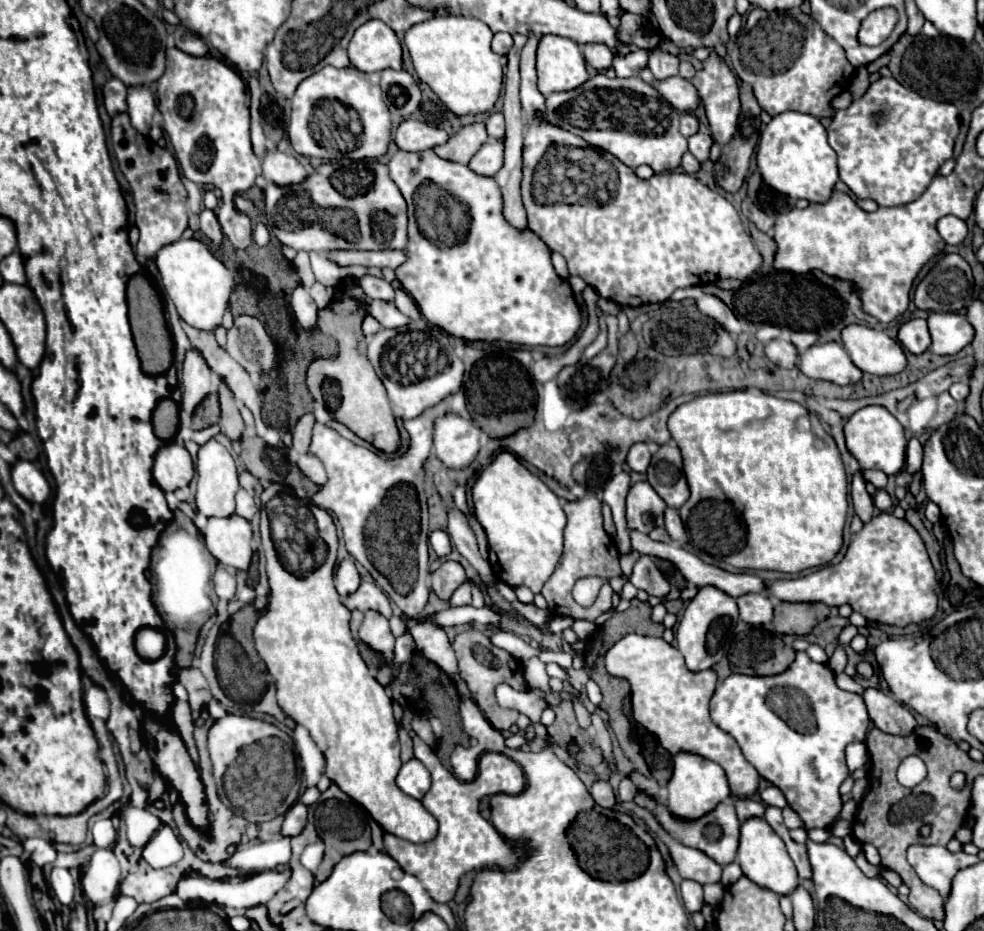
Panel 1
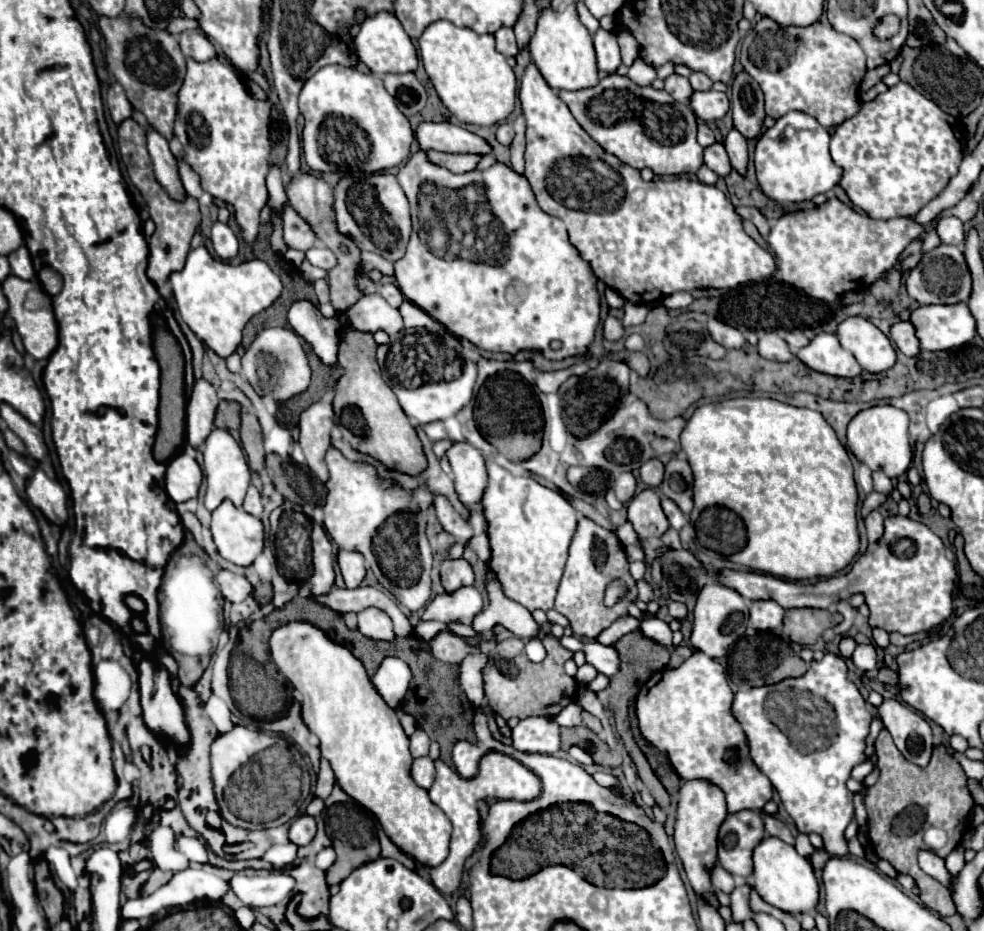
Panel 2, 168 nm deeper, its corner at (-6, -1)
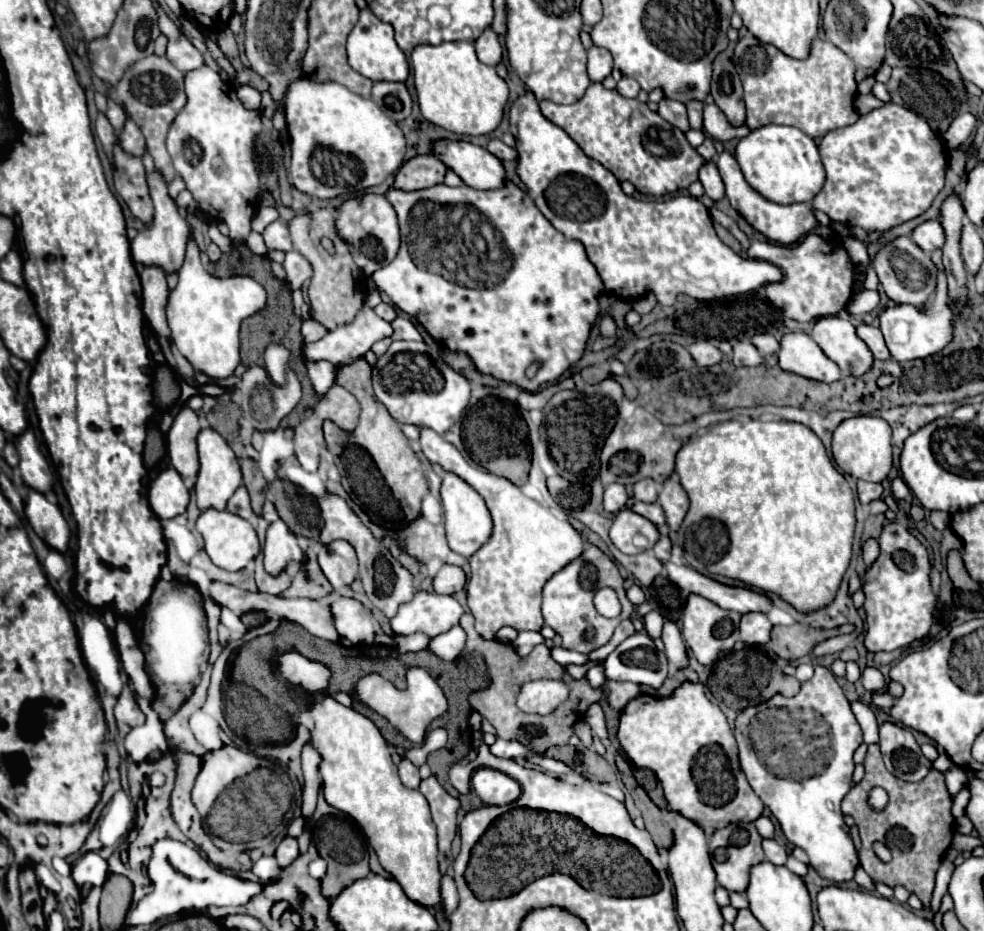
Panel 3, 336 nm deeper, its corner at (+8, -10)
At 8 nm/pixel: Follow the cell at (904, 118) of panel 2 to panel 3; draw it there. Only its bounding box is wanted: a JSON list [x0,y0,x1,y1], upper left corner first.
[812,101,948,231]

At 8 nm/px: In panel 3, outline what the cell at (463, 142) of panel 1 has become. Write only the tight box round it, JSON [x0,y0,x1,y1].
[392,155,448,191]

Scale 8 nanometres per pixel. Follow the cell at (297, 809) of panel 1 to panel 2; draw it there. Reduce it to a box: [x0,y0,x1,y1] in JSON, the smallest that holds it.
[290,814,316,846]

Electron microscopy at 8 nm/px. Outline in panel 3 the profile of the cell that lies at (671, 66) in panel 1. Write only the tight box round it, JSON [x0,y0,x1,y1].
[658,99,690,133]

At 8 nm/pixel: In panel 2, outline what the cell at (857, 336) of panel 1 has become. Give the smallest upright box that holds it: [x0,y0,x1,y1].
[836,316,896,372]

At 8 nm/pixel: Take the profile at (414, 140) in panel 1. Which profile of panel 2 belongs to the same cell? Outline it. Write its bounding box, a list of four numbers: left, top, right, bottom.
[416,122,492,154]

